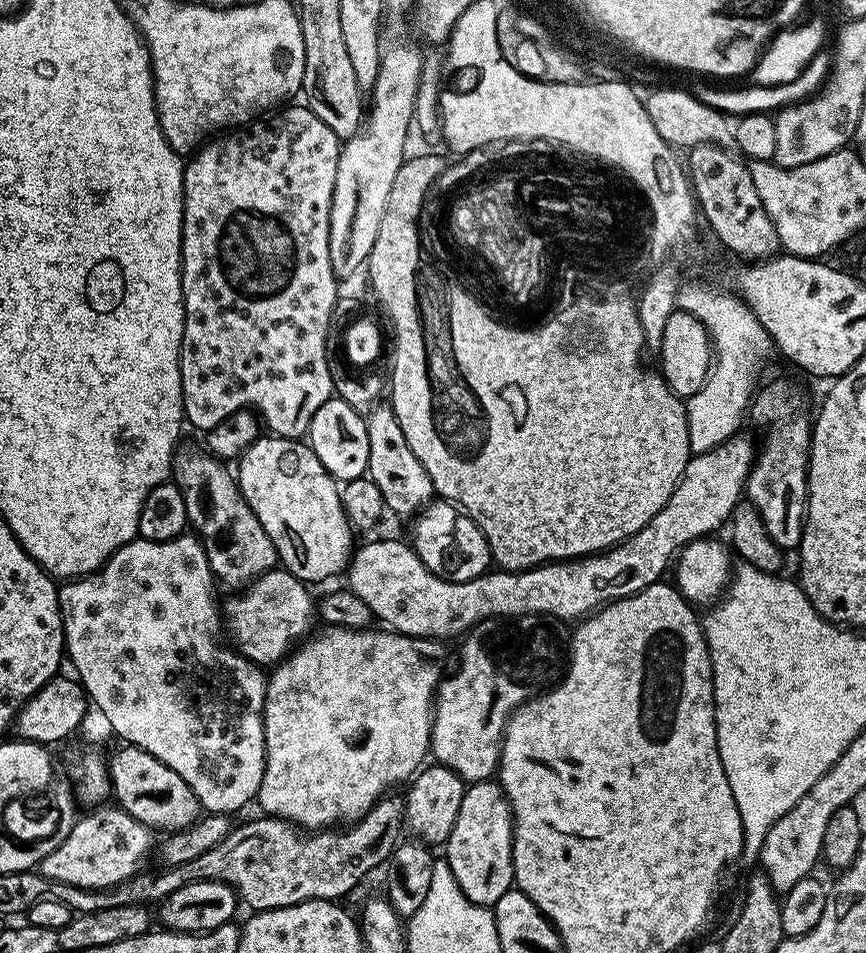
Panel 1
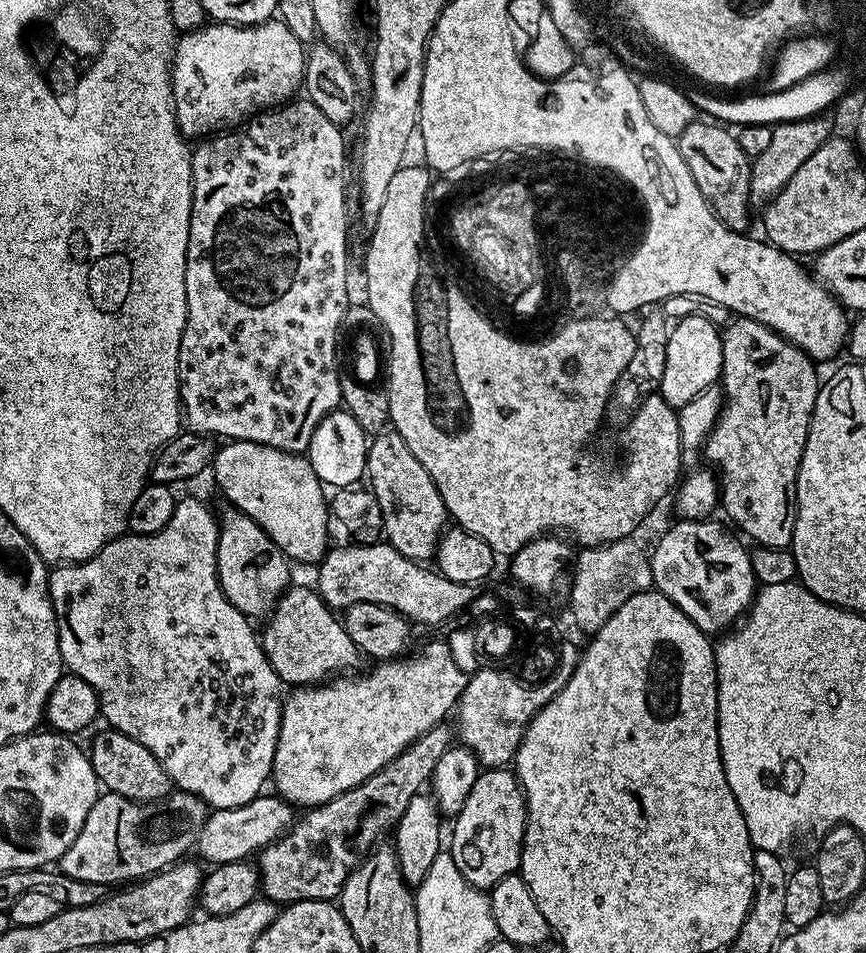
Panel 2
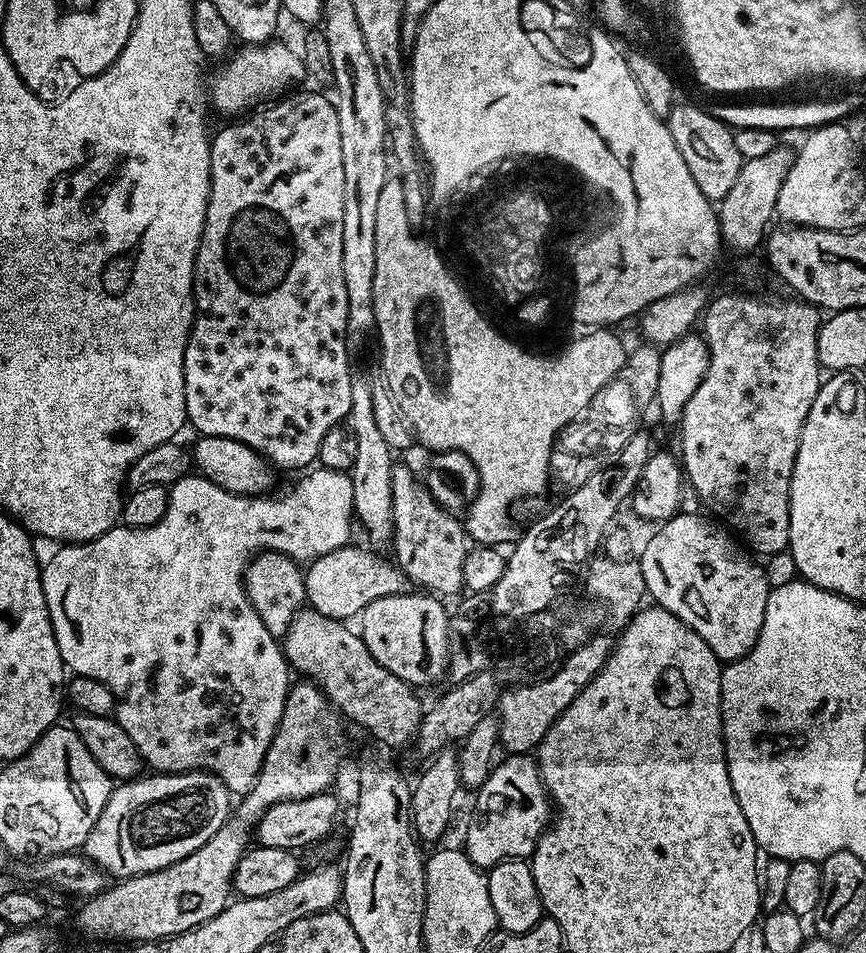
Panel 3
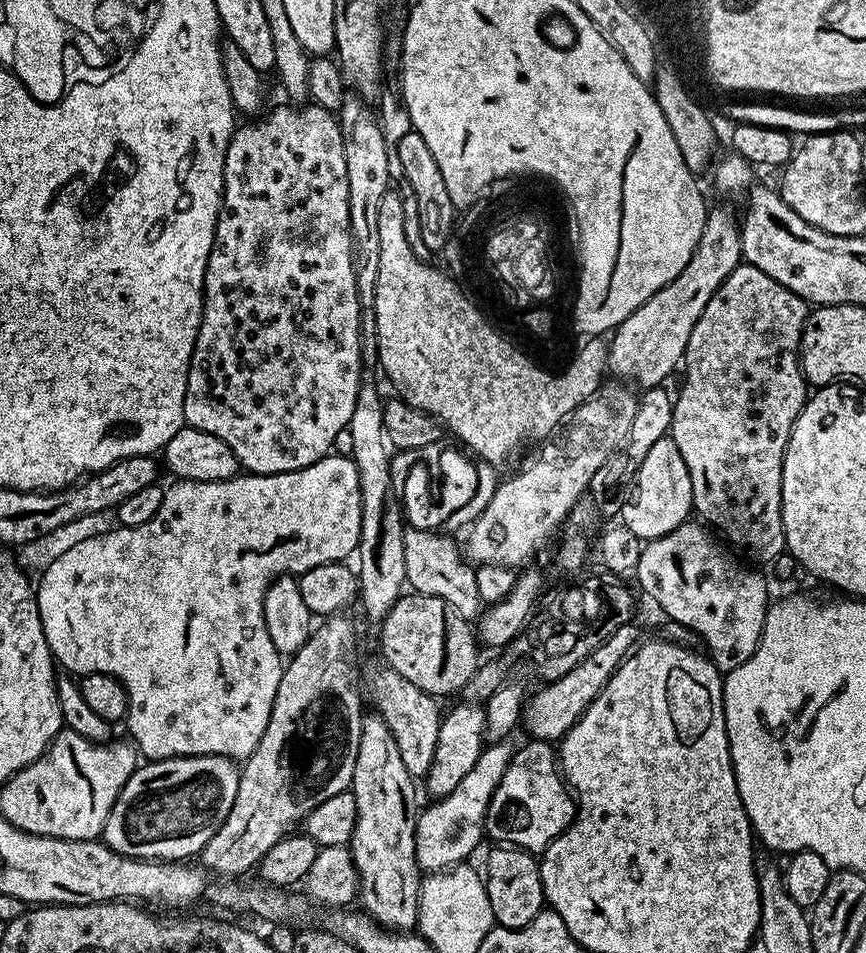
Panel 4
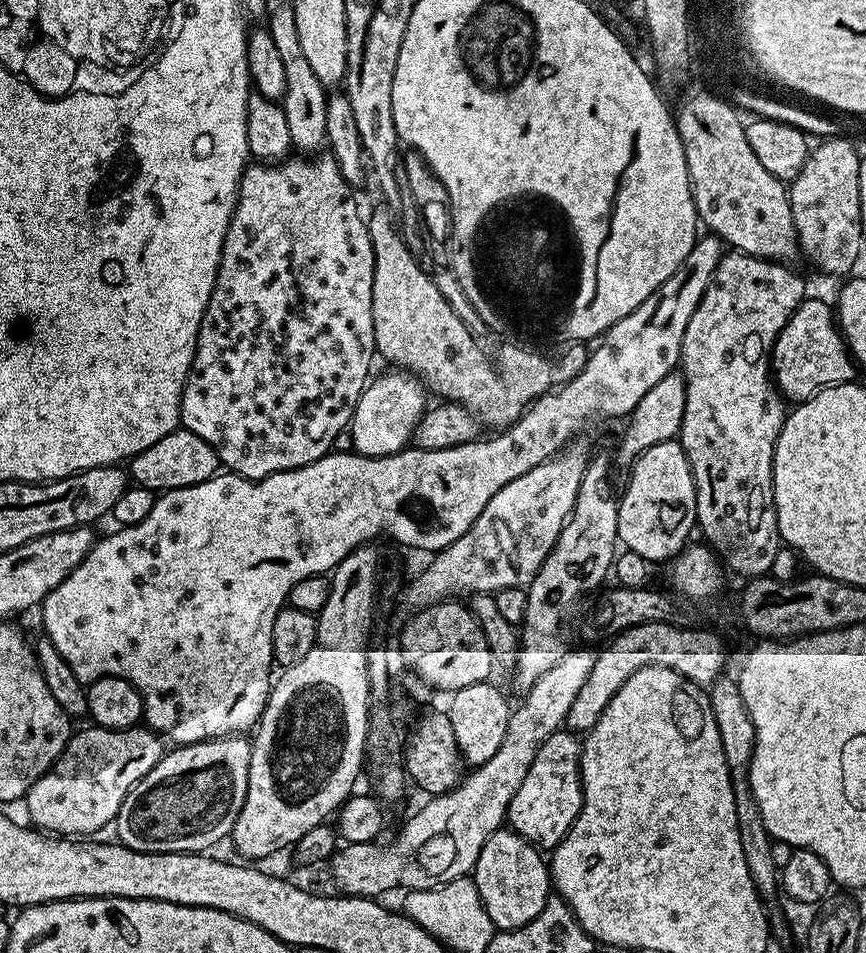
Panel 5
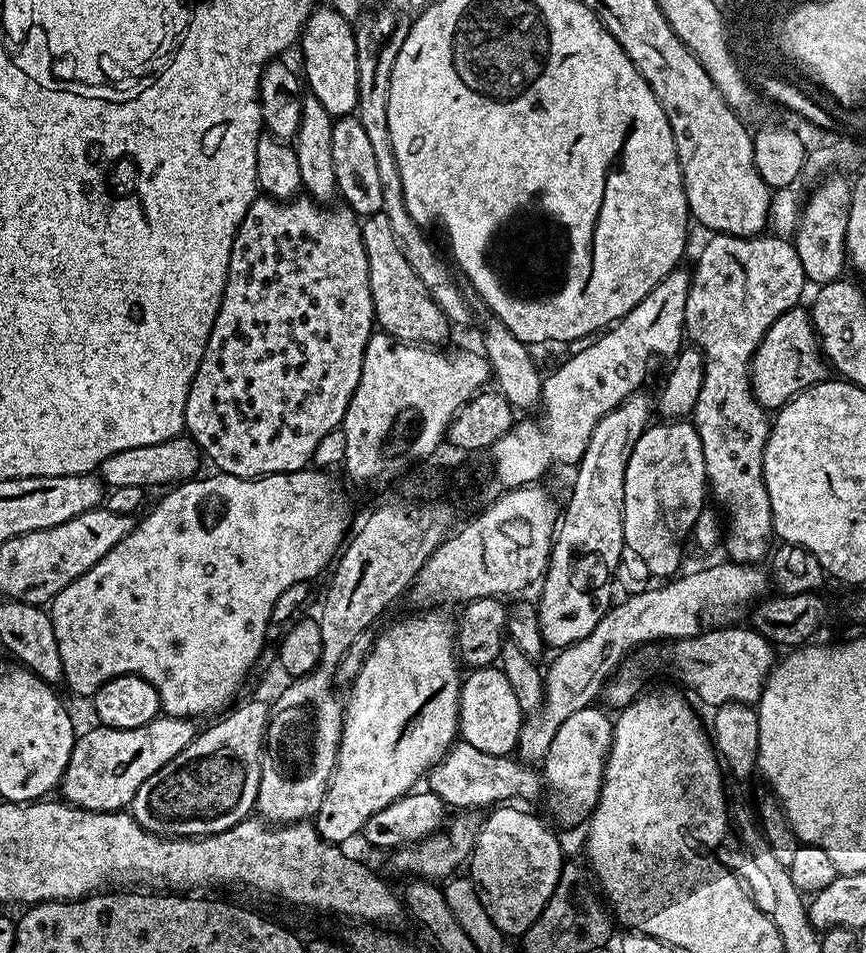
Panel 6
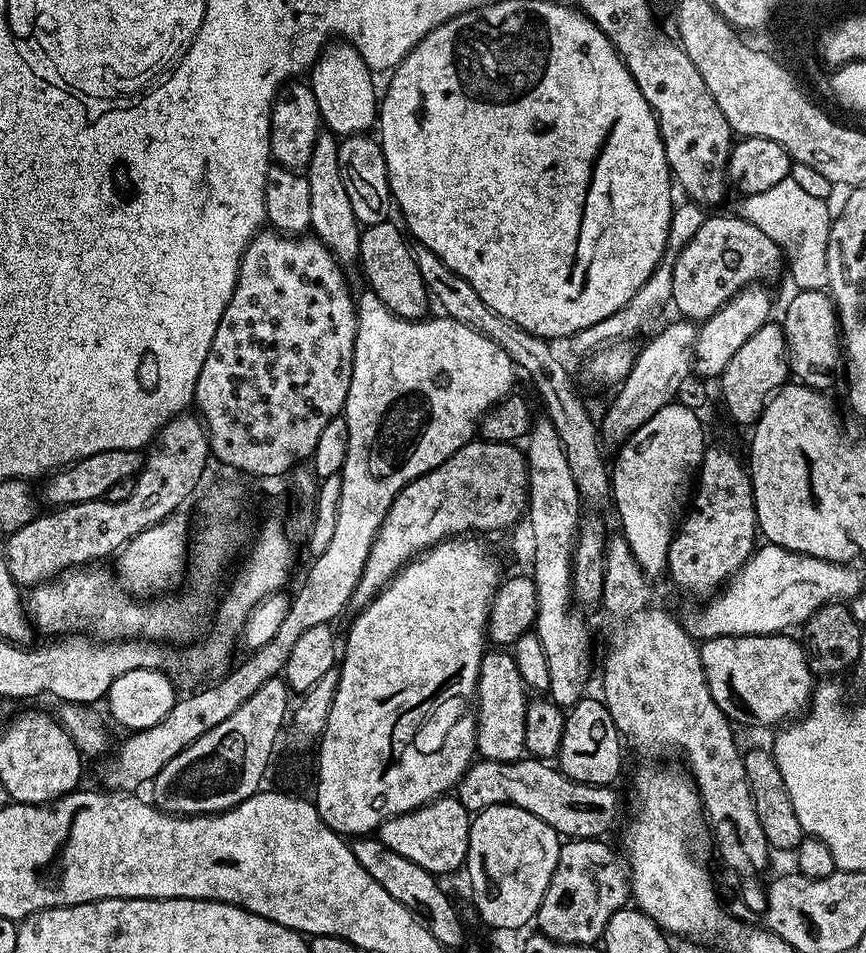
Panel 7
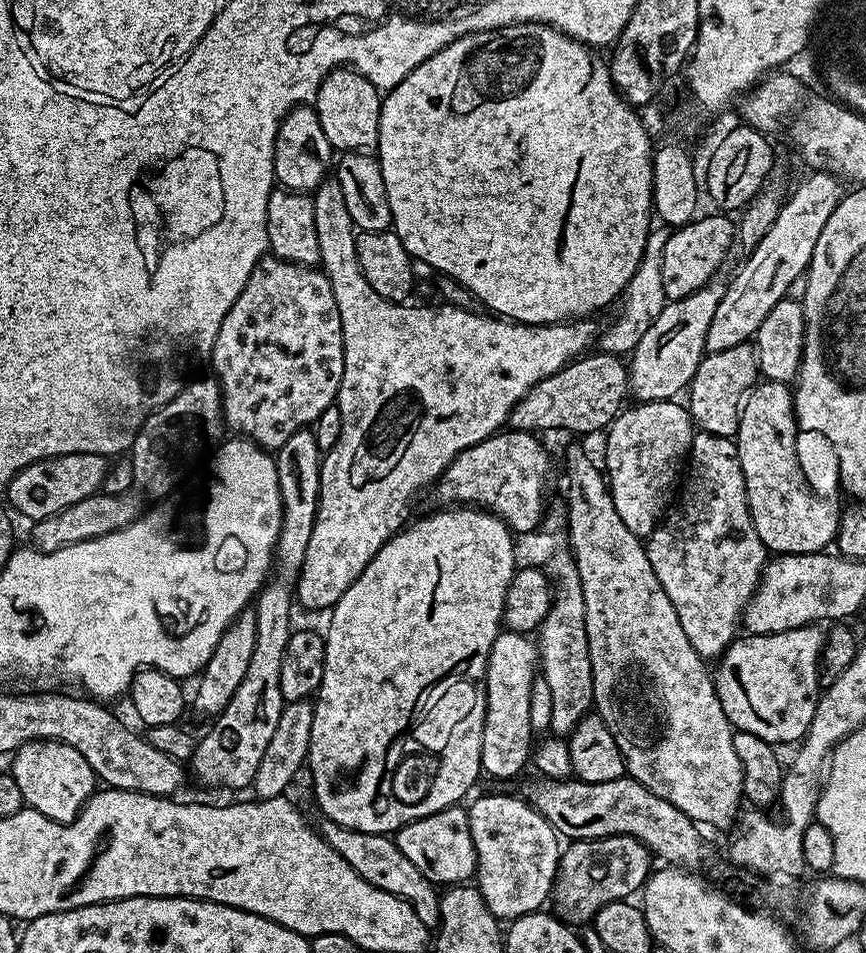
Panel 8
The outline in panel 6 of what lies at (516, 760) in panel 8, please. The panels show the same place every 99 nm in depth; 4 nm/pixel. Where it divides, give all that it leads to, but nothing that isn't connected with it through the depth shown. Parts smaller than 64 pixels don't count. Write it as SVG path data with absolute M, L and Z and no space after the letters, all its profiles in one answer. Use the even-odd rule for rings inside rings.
M501 667L473 668L463 677L458 732L463 740L470 742L470 746L486 750L486 754L506 756L515 753L520 726L525 719L525 713L519 708L518 697Z

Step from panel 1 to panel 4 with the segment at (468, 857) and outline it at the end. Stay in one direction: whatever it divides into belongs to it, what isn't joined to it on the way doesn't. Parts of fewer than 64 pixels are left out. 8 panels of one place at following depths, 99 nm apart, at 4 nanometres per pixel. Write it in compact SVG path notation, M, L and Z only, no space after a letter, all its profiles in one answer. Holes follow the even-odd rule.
M529 739L525 748L512 753L510 766L490 798L484 830L487 839L500 846L522 848L525 852L543 854L549 842L563 834L576 814L573 793L564 782L558 763L558 752L549 741Z

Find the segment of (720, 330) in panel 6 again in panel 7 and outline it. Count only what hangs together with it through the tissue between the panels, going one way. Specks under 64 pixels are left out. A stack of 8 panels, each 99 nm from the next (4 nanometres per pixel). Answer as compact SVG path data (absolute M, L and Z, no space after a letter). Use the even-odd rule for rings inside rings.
M733 214L709 215L676 256L670 304L680 311L677 313L683 319L703 322L709 320L731 296L757 282L768 282L764 280L778 275L780 270L782 272L780 248L757 226Z

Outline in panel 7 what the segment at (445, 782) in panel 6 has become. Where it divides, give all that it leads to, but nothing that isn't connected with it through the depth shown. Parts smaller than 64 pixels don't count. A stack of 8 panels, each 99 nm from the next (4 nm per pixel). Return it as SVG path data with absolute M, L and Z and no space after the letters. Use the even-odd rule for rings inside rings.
M477 759L468 765L460 783L454 789L457 800L466 806L469 814L486 810L490 806L509 804L518 806L549 824L564 838L595 840L607 837L607 832L620 816L620 800L616 788L603 784L583 784L572 780L559 767L543 759L518 760Z

